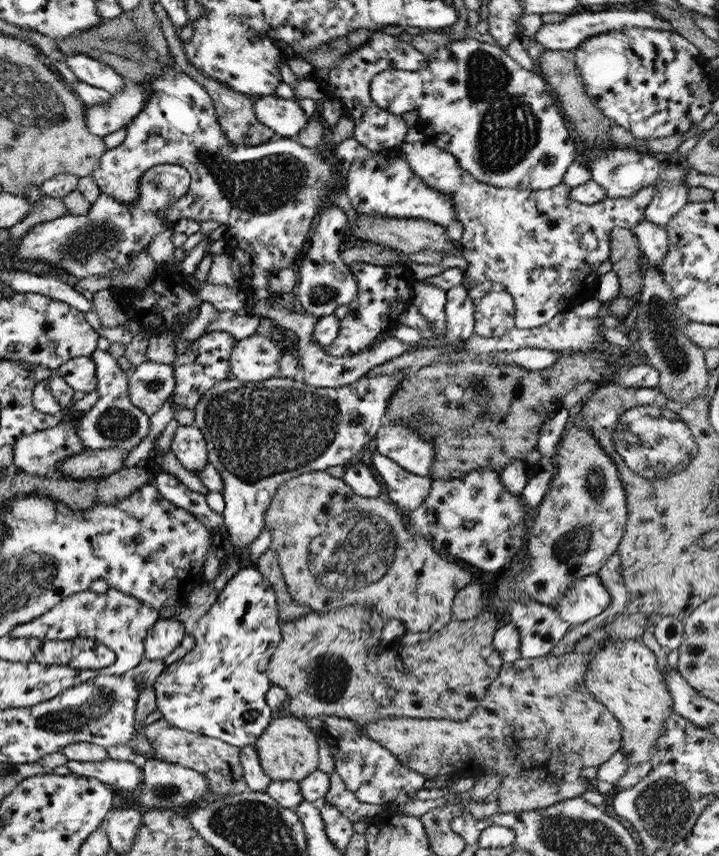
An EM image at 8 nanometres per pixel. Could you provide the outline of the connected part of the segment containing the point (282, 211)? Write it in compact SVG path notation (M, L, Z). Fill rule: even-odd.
M169 65L152 81L140 82L137 83L137 85L142 86L142 88L144 88L144 92L146 92L146 99L144 100L142 110L135 114L135 116L128 122L124 139L117 146L115 146L115 148L107 149L100 156L94 171L90 174L91 178L94 180L94 183L98 186L101 193L106 194L107 196L112 196L119 202L131 206L136 203L136 196L138 195L136 193L136 190L138 189L136 184L138 178L141 174L143 174L143 171L146 171L148 168L158 164L174 164L185 168L185 170L190 174L190 183L187 192L181 196L181 198L178 198L171 204L166 205L163 220L167 220L167 222L170 223L174 223L180 219L192 219L199 222L214 221L217 223L225 236L226 242L230 243L231 247L233 247L234 252L231 252L231 258L235 260L235 263L237 263L237 265L239 265L239 269L241 269L242 284L244 285L247 295L249 295L249 298L247 299L248 304L252 300L267 300L269 295L265 292L265 289L267 289L267 283L269 283L269 276L281 268L295 266L298 260L302 257L302 252L306 249L306 245L309 241L309 232L312 229L315 216L317 216L320 208L328 202L328 199L330 198L329 192L334 190L336 186L341 186L339 184L339 179L343 178L343 164L333 158L331 154L329 154L330 157L327 157L323 151L320 154L317 147L309 148L301 146L297 141L289 137L280 137L278 140L269 139L267 142L258 145L234 145L229 142L225 136L223 136L214 113L212 100L203 90L203 87L197 84L189 75L172 69L171 65Z

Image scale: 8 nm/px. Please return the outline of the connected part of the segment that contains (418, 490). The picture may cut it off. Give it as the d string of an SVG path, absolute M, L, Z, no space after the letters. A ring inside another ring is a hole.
M377 452L371 456L371 466L383 480L387 498L400 511L415 510L423 504L429 492L431 480L429 476L411 474Z

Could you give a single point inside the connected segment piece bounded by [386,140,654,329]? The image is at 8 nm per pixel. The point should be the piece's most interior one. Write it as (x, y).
(544, 249)

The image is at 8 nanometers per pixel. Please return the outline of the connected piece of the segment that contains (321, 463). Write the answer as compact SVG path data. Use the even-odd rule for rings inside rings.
M399 369L391 375L369 375L365 374L363 377L359 377L357 380L345 384L343 386L331 387L331 388L319 388L305 384L298 378L281 378L279 376L268 378L267 380L260 380L259 382L243 382L237 380L234 377L228 377L225 380L220 380L217 384L214 384L209 390L202 393L201 398L197 401L197 404L193 408L194 412L194 426L200 430L203 440L206 444L208 463L217 470L219 476L222 478L222 497L223 497L223 511L222 511L222 526L224 526L224 532L228 536L228 543L226 546L233 549L235 552L240 552L243 548L248 548L248 544L251 544L259 532L264 528L264 515L268 505L271 502L271 498L274 496L275 489L284 482L284 480L292 479L294 476L311 471L323 471L325 468L331 468L331 466L348 466L354 463L359 450L372 442L374 434L377 432L383 416L386 412L386 406L388 398L392 396L392 392L398 387L401 379L405 376L409 376L411 371L415 369Z

